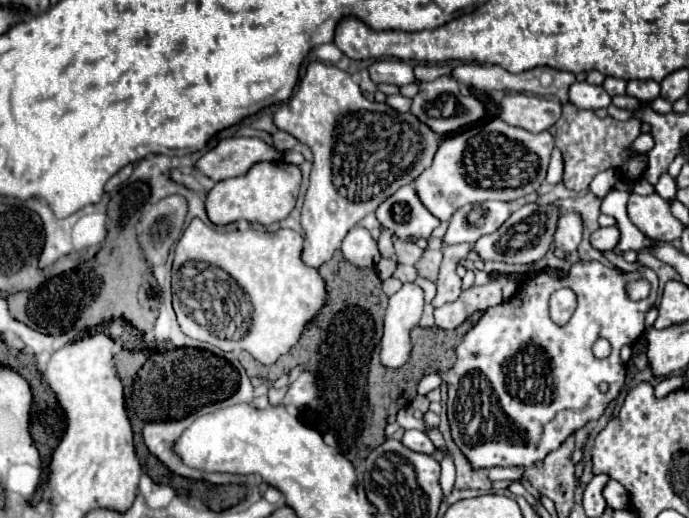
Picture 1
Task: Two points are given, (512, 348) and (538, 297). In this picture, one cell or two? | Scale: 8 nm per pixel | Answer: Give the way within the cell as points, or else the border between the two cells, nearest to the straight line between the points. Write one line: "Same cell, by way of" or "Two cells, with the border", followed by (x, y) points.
Same cell, by way of (516, 342)

